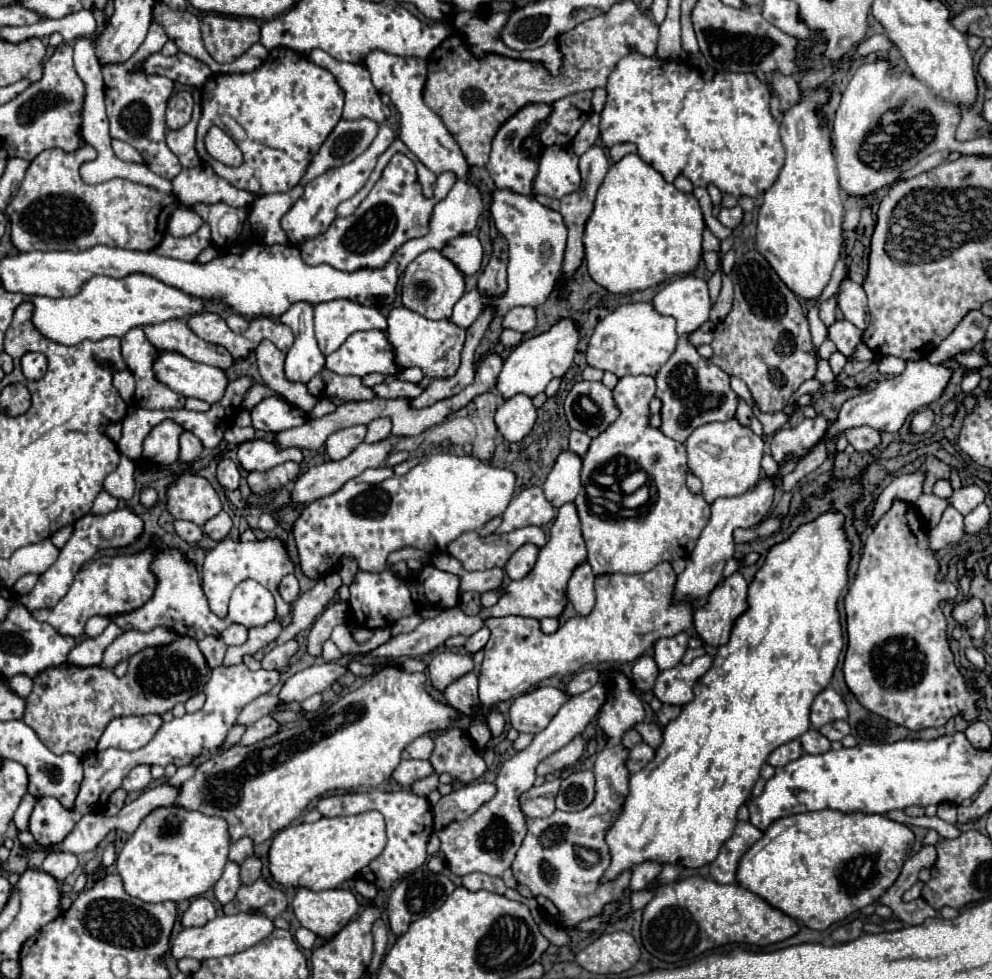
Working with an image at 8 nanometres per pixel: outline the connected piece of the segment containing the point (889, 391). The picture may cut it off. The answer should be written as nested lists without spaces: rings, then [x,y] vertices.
[[[916,360],[916,362],[908,362],[906,364],[906,372],[902,372],[900,376],[892,376],[886,380],[880,380],[874,388],[854,396],[852,400],[848,400],[840,414],[838,420],[834,422],[832,428],[828,428],[828,436],[834,436],[838,432],[844,432],[846,428],[854,428],[854,426],[870,426],[882,432],[898,432],[900,426],[906,422],[906,418],[910,416],[910,412],[916,412],[922,406],[932,404],[934,400],[938,400],[948,384],[952,376],[952,370],[942,366],[942,364],[930,364],[928,360]]]

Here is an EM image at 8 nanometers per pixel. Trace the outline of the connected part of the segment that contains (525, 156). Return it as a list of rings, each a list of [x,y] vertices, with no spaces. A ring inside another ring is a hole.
[[[528,104],[500,126],[500,130],[496,132],[496,136],[492,140],[490,162],[486,164],[486,170],[490,172],[496,188],[504,188],[504,190],[524,194],[524,196],[532,194],[530,180],[534,180],[534,172],[538,168],[538,158],[530,158],[530,154],[522,146],[522,140],[528,138],[528,136],[534,136],[536,134],[536,124],[546,120],[548,114],[550,114],[548,104]]]

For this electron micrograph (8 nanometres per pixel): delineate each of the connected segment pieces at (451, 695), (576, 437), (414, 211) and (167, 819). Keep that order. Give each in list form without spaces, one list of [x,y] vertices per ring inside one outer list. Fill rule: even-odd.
[[[468,672],[462,678],[458,678],[456,682],[448,684],[446,690],[442,692],[442,696],[448,700],[450,706],[458,708],[462,714],[482,718],[478,714],[472,714],[472,706],[478,704],[478,676],[474,672]]]
[[[572,430],[572,432],[570,432],[570,450],[572,450],[574,454],[584,456],[586,450],[588,450],[588,446],[590,446],[590,436],[586,436],[586,434],[580,432],[580,430]]]
[[[394,154],[388,166],[384,168],[382,178],[374,184],[370,194],[362,200],[362,204],[356,208],[352,216],[336,218],[324,234],[304,240],[300,244],[302,260],[310,266],[330,264],[346,272],[354,272],[360,268],[382,268],[402,244],[406,244],[412,238],[420,238],[428,232],[428,222],[434,206],[450,192],[454,182],[454,172],[438,174],[434,198],[426,200],[422,196],[422,188],[418,184],[412,160],[404,154]],[[416,224],[422,224],[422,228],[418,230]]]
[[[182,806],[152,810],[126,840],[116,866],[130,896],[144,902],[180,902],[202,896],[220,876],[228,862],[228,824],[224,818],[206,816]]]

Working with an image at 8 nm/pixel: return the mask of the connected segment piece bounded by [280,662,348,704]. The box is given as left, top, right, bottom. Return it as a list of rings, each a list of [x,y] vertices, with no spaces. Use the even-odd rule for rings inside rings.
[[[324,662],[320,666],[310,666],[306,670],[296,672],[280,690],[280,700],[282,702],[302,702],[312,694],[324,692],[326,688],[332,686],[332,682],[340,680],[346,674],[346,666],[340,666],[336,662]]]

